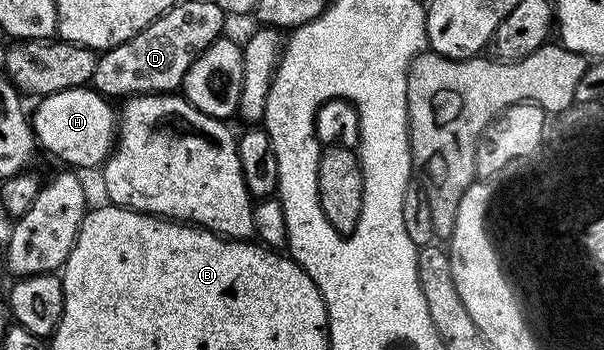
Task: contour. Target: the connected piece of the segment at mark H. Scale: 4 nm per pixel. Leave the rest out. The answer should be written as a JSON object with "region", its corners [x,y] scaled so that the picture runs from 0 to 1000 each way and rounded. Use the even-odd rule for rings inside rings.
{"region":[[[131,246],[71,271],[58,320],[51,323],[50,357],[70,429],[111,463],[111,477],[167,477],[190,417],[195,380],[195,331],[184,289],[149,246]],[[187,303],[187,309],[184,306]]]}

